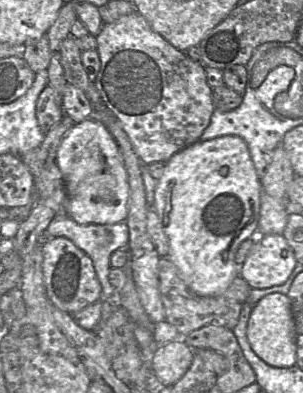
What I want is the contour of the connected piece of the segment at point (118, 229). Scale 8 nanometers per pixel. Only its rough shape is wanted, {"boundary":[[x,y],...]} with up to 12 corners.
{"boundary":[[56,214],[45,235],[66,237],[92,259],[103,298],[114,251],[127,248],[126,222],[80,225]]}

